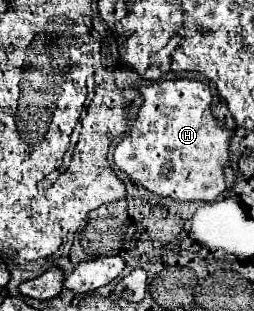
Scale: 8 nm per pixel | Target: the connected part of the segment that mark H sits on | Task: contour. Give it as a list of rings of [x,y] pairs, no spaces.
[[[175,78],[165,82],[153,82],[153,84],[137,84],[135,86],[141,92],[141,110],[137,112],[137,118],[133,120],[129,134],[117,144],[113,160],[131,180],[141,184],[145,190],[171,198],[175,202],[191,202],[191,200],[217,200],[219,194],[225,190],[225,174],[223,168],[229,160],[229,142],[231,142],[231,130],[217,122],[217,118],[211,112],[213,94],[207,82],[191,80],[191,78]]]

